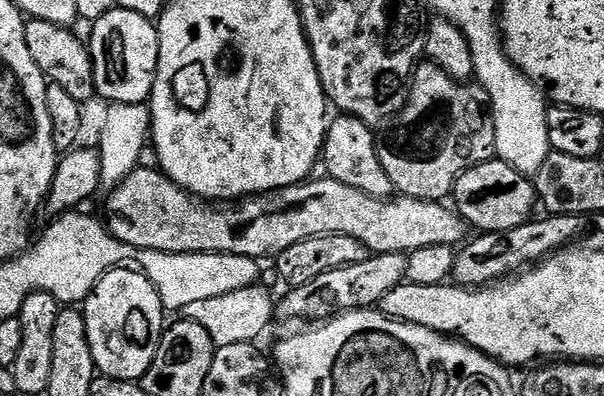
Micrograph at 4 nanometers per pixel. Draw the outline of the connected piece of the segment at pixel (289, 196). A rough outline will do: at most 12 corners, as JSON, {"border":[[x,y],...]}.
{"border":[[157,168],[111,188],[126,245],[257,261],[342,233],[381,255],[460,245],[431,199],[309,178],[205,201]]}

